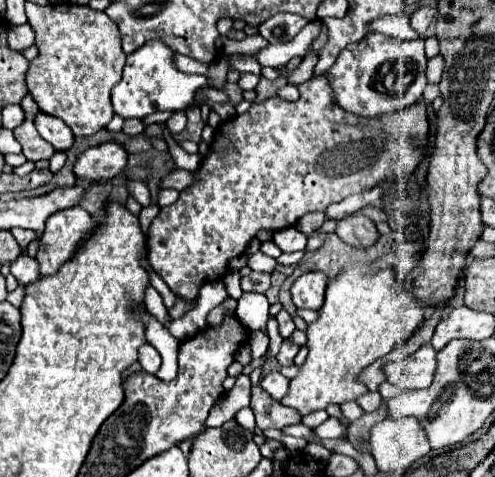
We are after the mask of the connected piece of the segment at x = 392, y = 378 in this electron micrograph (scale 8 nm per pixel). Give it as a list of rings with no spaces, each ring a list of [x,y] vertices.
[[[424,344],[400,362],[386,362],[382,370],[386,380],[398,388],[428,388],[436,370],[436,350]]]

